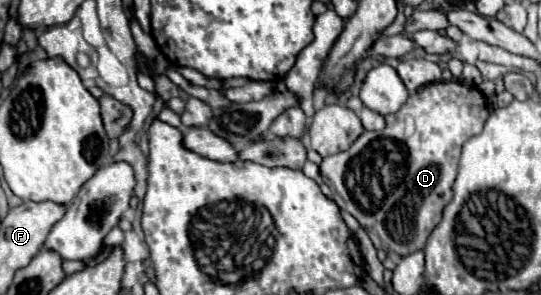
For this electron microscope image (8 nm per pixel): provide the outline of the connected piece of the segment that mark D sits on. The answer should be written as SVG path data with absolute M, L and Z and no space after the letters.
M460 81L426 85L426 89L412 93L396 115L386 117L386 129L366 131L346 153L324 157L320 177L336 191L336 205L356 217L376 249L382 247L406 257L424 249L426 237L438 225L442 209L450 201L460 147L482 131L488 115L486 99L476 87Z

